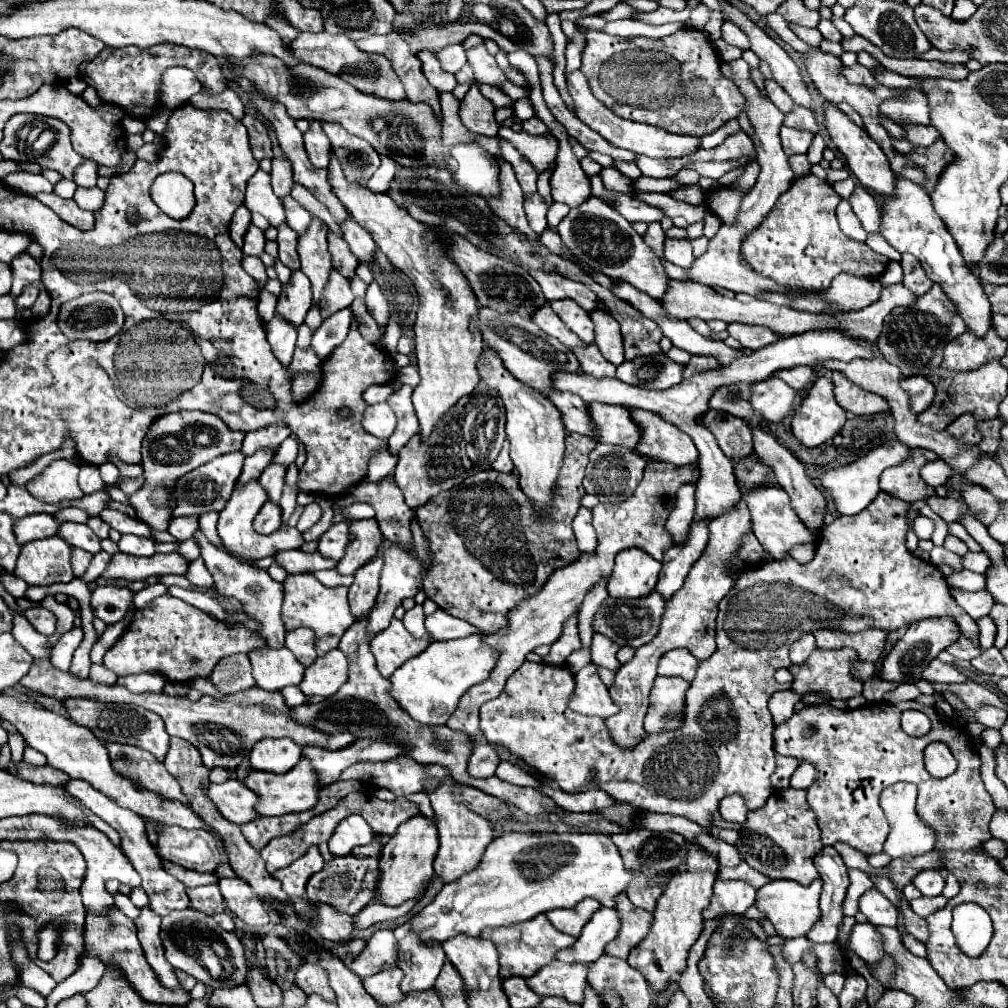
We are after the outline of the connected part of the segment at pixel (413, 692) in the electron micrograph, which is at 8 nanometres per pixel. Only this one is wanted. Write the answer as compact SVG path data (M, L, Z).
M482 636L432 642L418 658L410 658L404 666L400 666L400 670L396 670L390 676L392 682L390 696L398 702L398 706L404 712L410 714L410 718L418 722L428 726L446 724L446 720L456 710L462 694L470 686L484 682L494 664L496 664L496 652L490 650L488 646L484 648Z

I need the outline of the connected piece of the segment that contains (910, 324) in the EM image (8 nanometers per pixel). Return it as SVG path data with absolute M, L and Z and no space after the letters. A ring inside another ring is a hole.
M932 286L930 292L920 296L912 306L894 308L884 318L884 328L878 334L876 344L884 360L898 366L904 378L928 376L940 366L944 346L952 342L952 338L958 338L962 332L966 332L966 326L956 314L956 308L952 306L952 302L948 302L948 296L940 290L940 286Z

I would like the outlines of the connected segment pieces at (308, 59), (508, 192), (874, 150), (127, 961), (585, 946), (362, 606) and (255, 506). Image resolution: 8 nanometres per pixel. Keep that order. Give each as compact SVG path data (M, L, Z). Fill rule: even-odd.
M302 32L294 42L292 42L292 54L306 64L314 64L320 66L324 70L330 70L330 74L336 74L340 78L344 78L346 82L350 82L354 88L360 88L364 94L376 94L388 100L404 100L404 88L396 76L396 72L392 70L392 64L386 56L382 54L368 54L356 48L354 40L350 40L348 36L340 34L340 36L332 36L328 32Z
M498 158L498 166L500 166L500 194L498 196L488 196L488 206L492 206L492 210L506 220L508 224L512 224L512 228L522 230L528 238L538 240L538 234L530 230L526 214L524 214L524 194L520 190L520 184L514 176L514 170L508 162L504 162L502 158Z
M826 102L824 104L824 126L832 138L832 142L836 144L836 148L846 156L848 168L850 172L858 178L858 182L866 188L872 188L874 192L882 194L882 196L890 196L894 192L894 172L888 164L886 154L882 152L882 148L868 136L868 132L860 126L856 126L842 110L838 110L834 104Z
M112 908L112 914L108 917L88 916L84 936L86 936L84 938L86 956L100 956L106 962L106 966L120 966L120 970L124 970L128 982L132 982L132 986L136 986L136 990L140 990L140 994L144 994L144 998L148 1002L176 1004L176 1006L190 1004L190 994L186 990L168 990L160 984L152 966L148 966L148 962L144 958L144 950L136 938L136 926L134 926L133 920L124 916L118 908Z
M600 908L590 922L584 926L582 936L574 942L574 946L564 948L556 954L556 960L560 962L580 962L580 964L592 964L604 954L604 946L612 942L618 936L620 922L614 908Z
M374 558L366 566L362 566L354 576L354 584L350 586L348 592L348 602L350 602L350 612L354 620L362 620L370 614L376 594L378 594L378 580L380 580L380 570L382 570L382 558Z
M250 480L246 484L236 486L232 498L228 500L228 506L220 512L220 520L218 520L218 534L224 542L224 548L236 556L242 558L266 558L278 550L298 549L304 544L302 534L295 527L282 527L270 535L258 534L252 528L252 520L258 514L258 510L262 508L262 504L268 500L268 492L266 488L258 482L258 480Z

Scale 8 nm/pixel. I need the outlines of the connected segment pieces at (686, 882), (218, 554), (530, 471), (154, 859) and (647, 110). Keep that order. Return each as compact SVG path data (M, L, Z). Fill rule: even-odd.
M690 842L686 848L684 862L676 868L676 874L672 874L672 878L664 886L664 892L656 902L654 920L650 924L648 936L638 946L634 946L628 956L628 964L646 976L648 986L652 990L664 990L664 986L676 974L680 974L684 970L688 950L700 936L702 922L704 922L702 910L708 906L708 902L712 898L712 886L714 886L718 868L720 866L718 866L718 860L714 854L706 852L698 844Z
M200 529L195 532L193 537L198 542L200 554L206 568L210 570L210 574L214 578L216 590L220 594L224 594L224 596L238 598L244 604L244 612L262 624L260 634L264 636L268 648L282 648L284 646L284 638L286 638L286 630L284 630L284 624L282 624L282 618L280 618L280 606L282 606L282 598L284 598L282 582L272 580L266 570L242 564L242 562L234 560L232 556L228 556L226 552L222 552L220 548L212 546Z
M484 346L480 358L478 358L478 374L480 378L498 392L498 396L504 402L506 408L506 436L510 442L510 456L512 462L520 474L520 486L524 494L540 508L548 506L552 502L552 486L558 478L558 472L562 468L564 460L564 438L566 428L562 422L560 410L540 392L532 390L530 386L524 386L520 380L516 380L506 366L500 362L500 356L490 346Z
M70 780L66 784L66 790L78 798L84 806L88 806L94 814L98 814L104 822L108 822L122 838L122 850L124 854L128 856L128 860L132 862L132 866L136 868L136 872L142 876L142 888L144 892L148 894L150 898L150 906L156 914L164 916L172 910L184 910L190 906L188 902L188 896L186 896L186 888L180 880L176 880L174 876L170 876L164 868L162 868L162 860L158 856L158 852L154 850L154 846L148 842L148 834L146 834L146 826L144 826L144 820L138 816L138 814L132 814L132 810L126 810L126 808L120 808L116 802L112 802L108 796L100 794L98 790L94 790L88 782L84 780Z
M682 28L666 36L664 42L666 50L660 50L660 42L656 44L654 40L640 44L640 40L588 30L580 70L588 78L592 94L622 118L650 122L652 126L686 136L706 136L722 128L728 120L734 120L744 108L744 96L720 72L720 60L708 36L700 30ZM702 114L714 116L702 122Z

